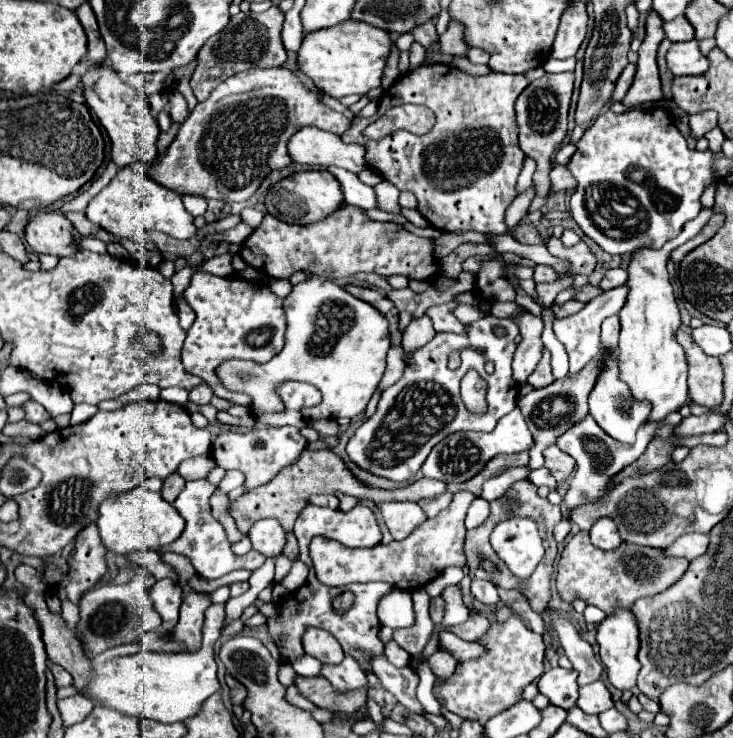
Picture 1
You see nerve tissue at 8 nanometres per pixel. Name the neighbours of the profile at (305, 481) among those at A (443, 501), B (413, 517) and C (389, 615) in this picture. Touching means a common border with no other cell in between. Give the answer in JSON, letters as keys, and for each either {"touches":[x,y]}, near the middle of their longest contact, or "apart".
{"A":{"touches":[431,497]},"B":{"touches":[398,501]},"C":"apart"}

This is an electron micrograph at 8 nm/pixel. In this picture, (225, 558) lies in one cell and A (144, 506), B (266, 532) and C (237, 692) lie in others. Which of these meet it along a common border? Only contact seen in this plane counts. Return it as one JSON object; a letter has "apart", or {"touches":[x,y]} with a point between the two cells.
{"A":{"touches":[181,532]},"B":{"touches":[259,552]},"C":"apart"}

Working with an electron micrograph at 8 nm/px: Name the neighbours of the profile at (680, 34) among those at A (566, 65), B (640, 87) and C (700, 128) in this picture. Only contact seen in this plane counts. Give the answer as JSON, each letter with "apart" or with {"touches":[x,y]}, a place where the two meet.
{"A":"apart","B":{"touches":[662,29]},"C":"apart"}

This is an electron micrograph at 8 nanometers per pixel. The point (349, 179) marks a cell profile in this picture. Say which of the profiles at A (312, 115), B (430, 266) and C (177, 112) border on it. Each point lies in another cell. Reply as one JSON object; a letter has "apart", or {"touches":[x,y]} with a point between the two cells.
{"A":"apart","B":{"touches":[354,205]},"C":"apart"}

